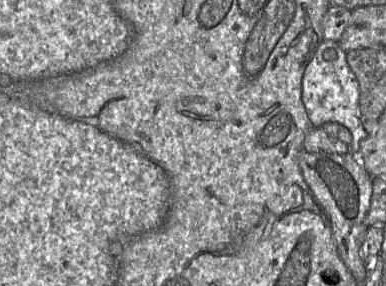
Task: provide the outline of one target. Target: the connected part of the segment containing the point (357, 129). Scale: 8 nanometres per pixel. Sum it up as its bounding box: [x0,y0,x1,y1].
[302,40,369,156]

